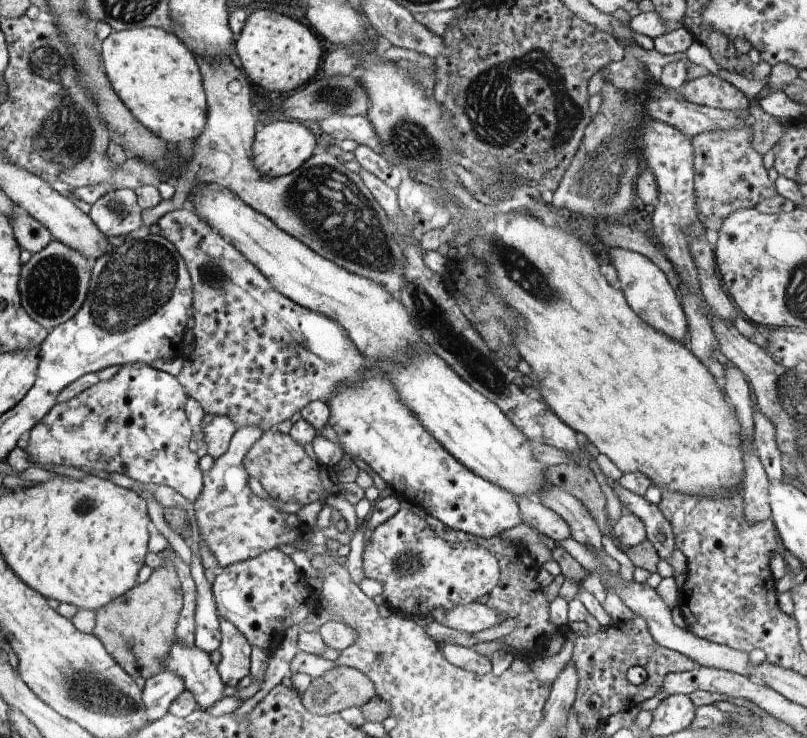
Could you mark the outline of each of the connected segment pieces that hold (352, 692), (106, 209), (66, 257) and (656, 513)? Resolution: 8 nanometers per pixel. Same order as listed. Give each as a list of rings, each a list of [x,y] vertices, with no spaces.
[[[334,667],[322,676],[313,678],[304,694],[303,704],[316,715],[341,713],[350,707],[361,707],[376,696],[375,684],[363,672],[354,667]]]
[[[116,189],[98,199],[88,216],[107,237],[126,237],[142,226],[141,210],[133,189]]]
[[[52,240],[40,252],[27,256],[24,266],[22,266],[22,276],[20,276],[22,308],[26,310],[32,320],[41,324],[50,334],[51,330],[56,328],[56,325],[66,322],[80,310],[89,291],[90,279],[91,270],[87,259],[73,248],[66,246],[63,242]]]
[[[616,484],[613,490],[620,502],[627,506],[645,524],[647,539],[654,545],[661,560],[671,559],[675,547],[673,528],[669,520],[662,514],[657,504],[650,503],[640,495]]]

